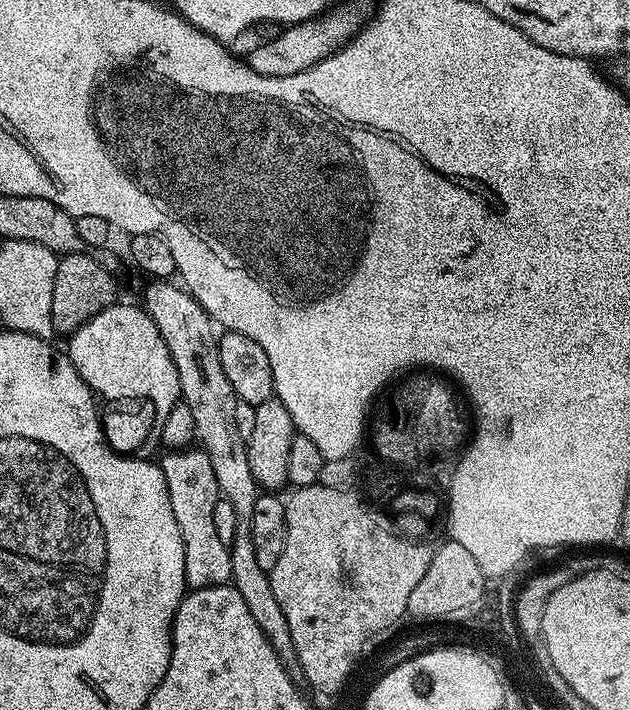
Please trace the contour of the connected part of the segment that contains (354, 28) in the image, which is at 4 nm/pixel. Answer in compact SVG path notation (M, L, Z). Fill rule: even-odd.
M340 4L328 9L323 16L316 16L302 24L285 27L273 40L260 44L249 56L246 63L258 74L270 78L286 78L294 74L302 74L302 70L310 70L327 56L332 56L339 48L344 47L366 23L366 15L356 4Z

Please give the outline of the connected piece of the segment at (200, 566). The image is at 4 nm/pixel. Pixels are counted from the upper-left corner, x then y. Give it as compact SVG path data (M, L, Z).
M181 446L175 450L168 450L163 453L165 456L158 460L162 474L166 478L166 490L170 494L170 510L174 510L174 522L178 522L178 530L182 534L182 546L186 554L186 585L189 589L193 588L209 588L210 586L218 586L219 584L226 584L231 581L232 567L230 566L230 554L232 549L226 542L221 542L218 538L218 533L214 527L214 506L218 506L218 502L222 499L220 491L218 490L218 478L214 478L214 466L212 460L208 457L207 452L199 446Z

